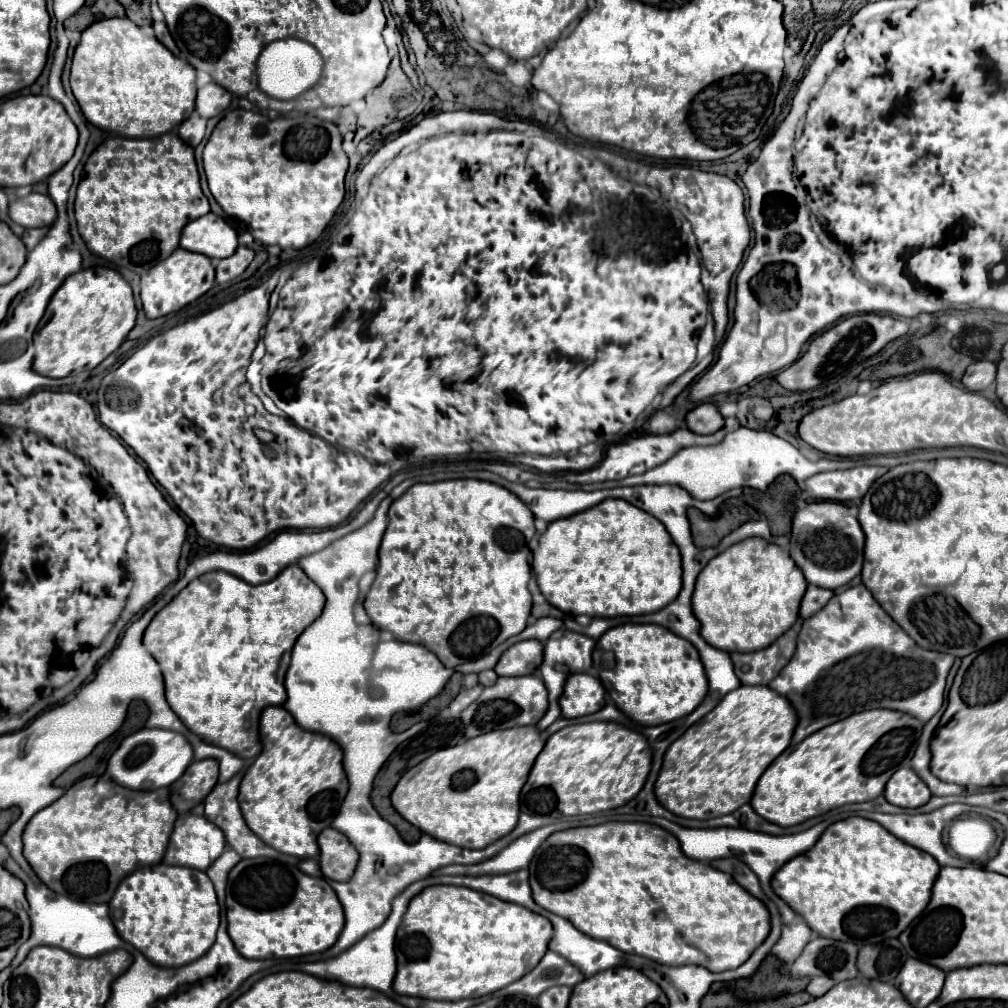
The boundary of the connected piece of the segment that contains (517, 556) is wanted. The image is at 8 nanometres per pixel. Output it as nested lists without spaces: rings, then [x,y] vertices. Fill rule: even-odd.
[[[480,479],[416,483],[390,505],[388,519],[390,523],[378,549],[380,563],[376,569],[376,579],[364,601],[364,609],[378,629],[390,631],[394,639],[424,645],[436,653],[444,665],[456,667],[472,657],[482,655],[500,635],[500,631],[504,643],[508,637],[518,635],[526,627],[532,611],[532,593],[528,591],[528,543],[536,529],[532,511],[528,505],[524,505],[524,501],[520,501],[520,497],[496,483]],[[458,629],[462,637],[458,637],[460,641],[454,647],[454,633]],[[466,637],[472,641],[470,645],[478,645],[470,647],[472,653],[468,653],[468,657],[462,655],[466,653],[462,651],[462,647],[468,643]]]

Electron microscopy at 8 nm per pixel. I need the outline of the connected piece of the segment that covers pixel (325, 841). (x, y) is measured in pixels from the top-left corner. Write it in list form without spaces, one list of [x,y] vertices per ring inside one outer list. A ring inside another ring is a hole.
[[[328,827],[318,835],[320,871],[334,881],[348,881],[358,865],[360,853],[350,845],[348,837]]]

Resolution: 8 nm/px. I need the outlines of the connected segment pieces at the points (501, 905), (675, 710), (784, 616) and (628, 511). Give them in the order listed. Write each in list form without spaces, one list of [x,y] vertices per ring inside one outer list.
[[[432,885],[418,893],[402,919],[396,937],[396,957],[398,971],[394,977],[394,991],[400,995],[440,999],[440,1001],[458,1001],[470,997],[490,995],[506,985],[530,973],[544,953],[548,951],[548,941],[552,939],[552,923],[532,913],[520,905],[500,901],[492,895],[452,885]]]
[[[626,623],[608,629],[596,643],[594,669],[598,671],[598,677],[616,707],[640,725],[662,725],[682,719],[692,713],[692,709],[696,709],[696,705],[700,705],[708,693],[708,679],[704,677],[704,667],[700,665],[696,647],[690,641],[676,637],[662,625]]]
[[[752,537],[708,561],[698,575],[692,607],[702,623],[700,633],[712,647],[728,653],[748,653],[768,647],[780,633],[790,629],[798,617],[806,587],[804,573],[800,573],[800,567],[794,565],[786,549],[766,539]]]
[[[606,499],[582,513],[552,521],[540,537],[532,565],[548,603],[570,615],[618,617],[654,613],[672,603],[682,589],[682,557],[676,543],[656,517],[624,499]]]

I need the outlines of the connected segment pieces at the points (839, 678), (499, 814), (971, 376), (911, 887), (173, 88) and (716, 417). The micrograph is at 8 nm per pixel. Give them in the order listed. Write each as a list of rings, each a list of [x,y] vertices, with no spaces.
[[[860,583],[856,587],[846,589],[840,595],[834,595],[832,601],[828,601],[824,609],[820,609],[820,613],[804,621],[796,639],[796,653],[792,655],[792,661],[788,661],[780,675],[768,685],[780,695],[784,695],[798,711],[798,727],[792,737],[792,743],[798,745],[802,739],[816,733],[818,729],[846,719],[852,713],[860,713],[864,709],[896,709],[910,713],[926,723],[940,711],[944,703],[946,677],[952,665],[952,655],[918,647],[900,629],[900,625],[896,625],[892,617],[884,613],[884,609],[874,601],[872,593]]]
[[[516,727],[440,749],[402,775],[392,791],[392,805],[406,821],[440,841],[464,849],[488,847],[516,827],[520,789],[542,747],[544,735],[536,727]]]
[[[976,361],[966,369],[962,385],[968,391],[984,391],[994,383],[994,379],[996,379],[996,365],[990,361]]]
[[[848,817],[832,823],[816,841],[816,845],[808,849],[808,853],[788,861],[772,877],[772,889],[806,919],[814,933],[840,941],[850,939],[856,945],[868,945],[880,943],[886,937],[898,937],[916,917],[920,917],[920,913],[924,913],[938,873],[940,865],[930,853],[900,841],[876,821]]]
[[[126,17],[100,19],[82,31],[82,41],[72,57],[70,87],[84,117],[92,125],[122,137],[158,137],[174,131],[180,121],[194,111],[198,89],[213,81],[206,71],[194,69],[182,57],[170,53],[158,39],[144,35],[142,29]]]
[[[702,403],[686,415],[688,429],[700,435],[712,435],[724,427],[724,417],[718,413],[714,403]]]

